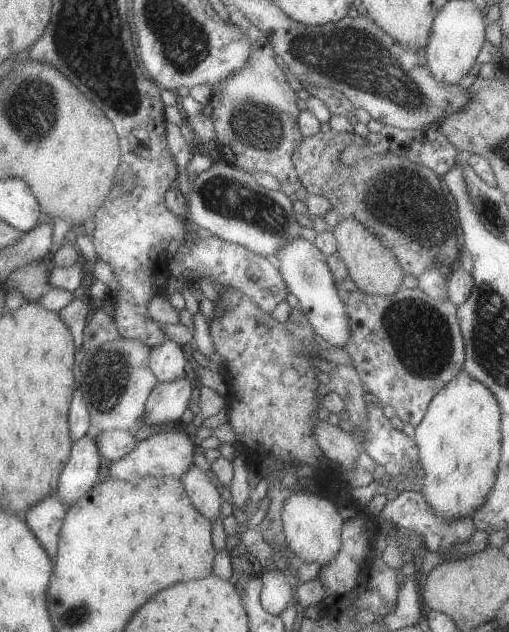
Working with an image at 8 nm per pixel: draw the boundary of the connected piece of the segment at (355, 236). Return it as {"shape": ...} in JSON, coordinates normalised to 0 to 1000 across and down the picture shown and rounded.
{"shape":[[[699,345],[668,347],[654,362],[662,378],[662,402],[680,416],[692,445],[715,462],[733,468],[764,468],[776,465],[792,449],[796,432],[772,397],[754,386],[721,359]]]}

